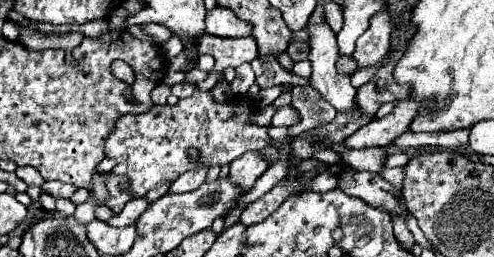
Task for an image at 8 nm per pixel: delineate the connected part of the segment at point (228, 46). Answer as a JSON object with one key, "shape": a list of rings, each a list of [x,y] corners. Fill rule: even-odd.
{"shape":[[[204,33],[194,39],[194,45],[198,53],[208,53],[216,59],[216,69],[208,74],[205,80],[197,84],[201,91],[211,90],[226,67],[238,67],[258,57],[258,45],[254,37],[226,39],[226,37],[214,37],[214,35]]]}

